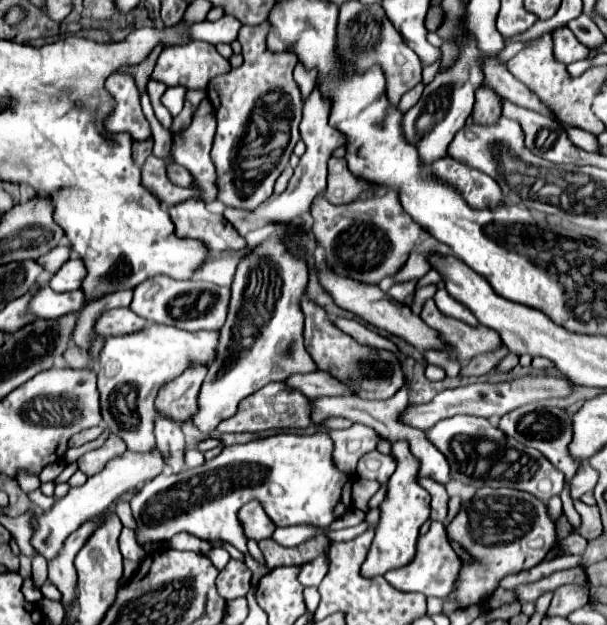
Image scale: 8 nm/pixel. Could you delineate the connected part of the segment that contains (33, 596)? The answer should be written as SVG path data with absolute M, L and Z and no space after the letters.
M27 579L27 581L23 583L23 595L25 595L25 599L27 599L29 603L37 603L39 599L43 599L43 595L41 595L41 591L33 587L33 583L31 583L31 579Z

